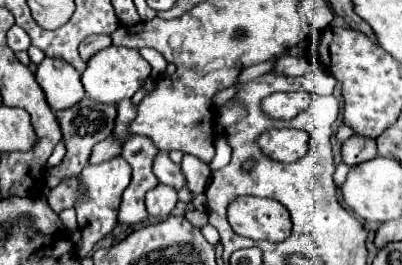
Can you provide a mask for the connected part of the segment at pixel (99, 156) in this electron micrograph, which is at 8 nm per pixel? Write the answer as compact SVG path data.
M110 136L110 138L106 138L106 140L102 140L102 142L96 144L96 148L92 150L92 156L90 156L88 164L100 164L100 162L104 162L108 158L114 158L120 152L122 152L122 146Z

